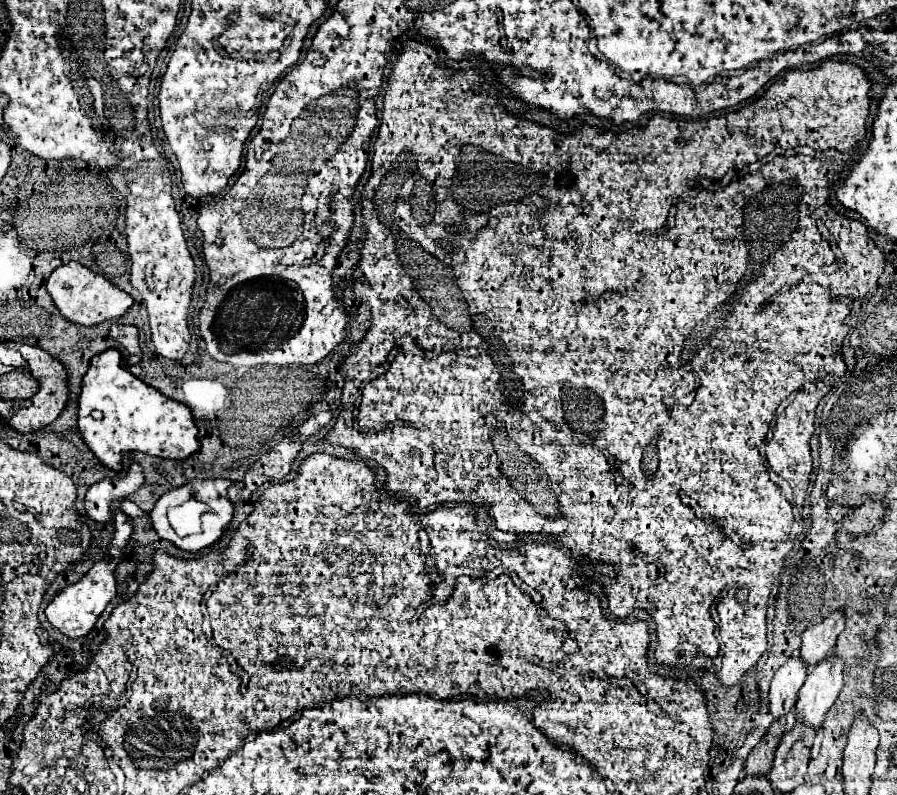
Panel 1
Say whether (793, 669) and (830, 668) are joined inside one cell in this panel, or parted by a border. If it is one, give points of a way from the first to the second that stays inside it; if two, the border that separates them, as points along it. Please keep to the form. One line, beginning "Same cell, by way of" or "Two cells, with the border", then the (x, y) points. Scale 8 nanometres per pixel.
Two cells, with the border (796, 707), (796, 702), (798, 701), (798, 694), (800, 688), (802, 688), (802, 686), (804, 685), (804, 682), (807, 678), (807, 673), (810, 668)

